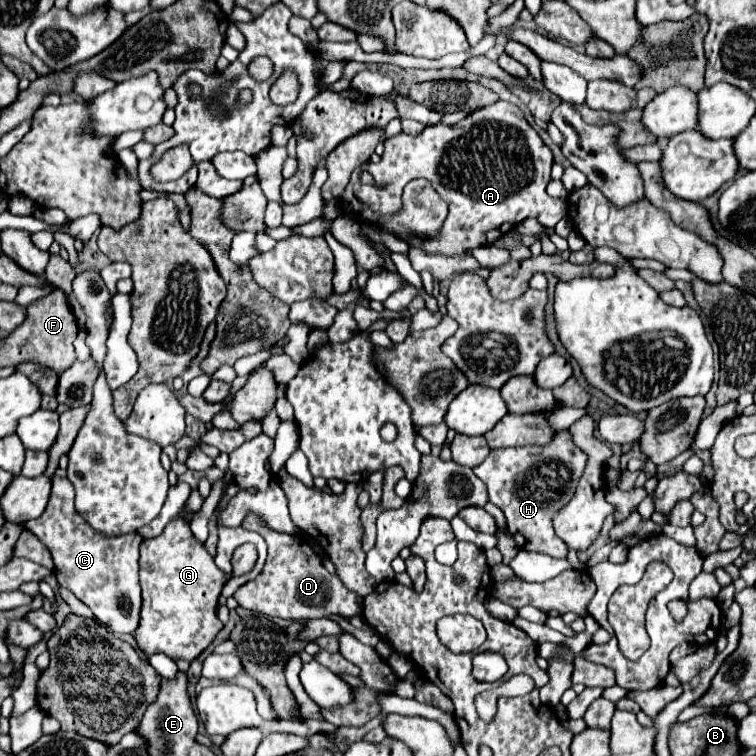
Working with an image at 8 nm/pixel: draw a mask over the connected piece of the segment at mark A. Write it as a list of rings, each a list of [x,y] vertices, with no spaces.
[[[497,100],[481,110],[467,114],[455,126],[435,124],[435,126],[427,126],[419,136],[409,136],[403,132],[399,136],[389,138],[385,142],[385,154],[381,156],[381,162],[379,164],[365,162],[361,166],[373,176],[373,184],[361,184],[357,170],[353,172],[351,182],[345,190],[347,210],[351,206],[351,212],[359,212],[361,216],[361,204],[363,204],[371,208],[375,214],[397,212],[397,208],[401,208],[401,192],[405,184],[415,178],[427,178],[433,184],[433,188],[439,192],[439,196],[449,204],[449,216],[435,238],[423,240],[409,236],[407,244],[425,248],[429,252],[465,254],[471,252],[473,248],[493,244],[493,240],[513,230],[525,218],[537,218],[541,226],[555,228],[555,224],[567,216],[569,212],[567,202],[563,198],[551,198],[545,190],[551,180],[551,164],[553,164],[553,154],[549,146],[545,146],[541,136],[529,126],[523,112],[515,104]]]

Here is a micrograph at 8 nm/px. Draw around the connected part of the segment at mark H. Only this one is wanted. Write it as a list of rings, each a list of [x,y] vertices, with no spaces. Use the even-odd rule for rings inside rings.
[[[557,432],[549,446],[525,446],[491,449],[487,460],[473,468],[475,476],[485,482],[489,502],[499,506],[507,518],[507,530],[523,550],[541,552],[553,558],[567,556],[567,544],[553,532],[553,512],[563,508],[585,470],[583,452],[569,440],[569,432]]]

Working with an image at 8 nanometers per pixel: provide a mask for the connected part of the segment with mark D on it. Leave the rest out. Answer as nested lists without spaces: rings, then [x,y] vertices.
[[[247,514],[243,524],[245,530],[253,530],[265,538],[267,544],[267,559],[261,574],[243,584],[233,598],[239,602],[241,608],[263,616],[277,616],[285,620],[307,620],[307,618],[323,618],[331,614],[341,614],[345,618],[355,616],[361,612],[363,598],[359,598],[353,590],[345,588],[337,574],[329,574],[327,568],[321,564],[321,558],[315,550],[297,535],[269,530],[259,516]]]

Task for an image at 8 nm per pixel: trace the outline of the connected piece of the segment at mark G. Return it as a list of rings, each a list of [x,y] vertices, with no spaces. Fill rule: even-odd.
[[[193,490],[185,510],[171,524],[165,526],[163,534],[141,542],[141,588],[143,608],[141,622],[135,630],[137,648],[143,654],[165,654],[171,660],[193,662],[219,634],[223,628],[217,618],[217,600],[223,584],[231,578],[219,570],[207,548],[193,536],[185,512],[199,510],[203,498],[199,490]]]

